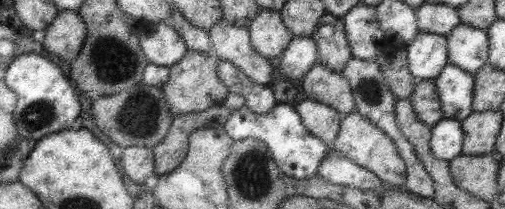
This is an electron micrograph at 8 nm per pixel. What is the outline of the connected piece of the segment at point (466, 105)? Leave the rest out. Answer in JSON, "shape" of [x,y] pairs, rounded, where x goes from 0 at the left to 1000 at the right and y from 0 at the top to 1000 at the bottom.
{"shape":[[[889,301],[857,378],[877,565],[919,574],[933,536],[939,368]]]}

